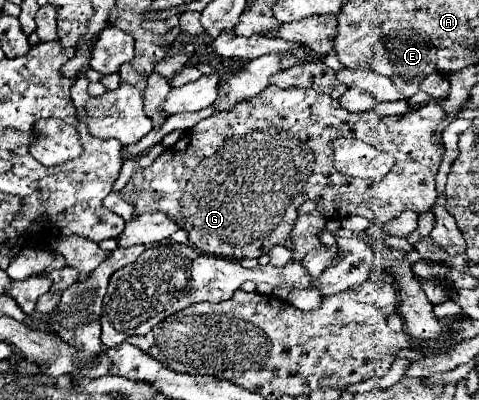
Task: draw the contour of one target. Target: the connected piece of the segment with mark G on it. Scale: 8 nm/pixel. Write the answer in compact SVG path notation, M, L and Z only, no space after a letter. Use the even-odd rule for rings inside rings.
M267 86L257 98L239 102L237 108L217 112L191 130L185 130L179 142L167 148L153 160L151 166L139 168L135 176L123 188L123 198L135 204L135 216L145 212L169 214L189 236L189 242L203 254L223 256L231 260L261 258L273 246L285 244L289 232L297 220L297 208L305 200L313 200L317 210L329 220L341 220L357 214L367 216L373 224L383 226L403 210L417 214L429 210L435 204L435 174L445 154L445 146L437 142L435 128L445 122L447 112L441 100L431 100L403 116L381 116L377 110L349 112L339 106L339 100L311 90L311 88L277 88ZM339 136L357 136L375 148L381 148L395 156L391 172L373 184L365 180L351 180L333 170L333 142Z

